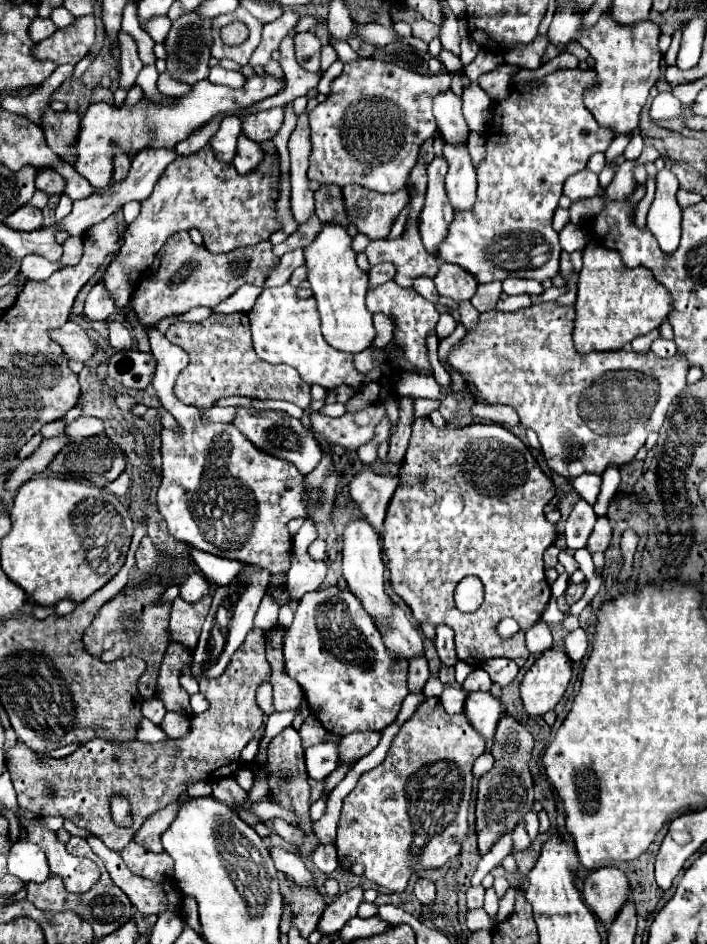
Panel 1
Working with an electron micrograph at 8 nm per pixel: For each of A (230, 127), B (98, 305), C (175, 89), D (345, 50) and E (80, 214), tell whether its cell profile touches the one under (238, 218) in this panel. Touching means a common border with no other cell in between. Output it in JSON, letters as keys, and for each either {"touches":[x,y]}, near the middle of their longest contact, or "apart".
{"A":{"touches":[216,156]},"B":{"touches":[109,295]},"C":"apart","D":"apart","E":{"touches":[158,179]}}

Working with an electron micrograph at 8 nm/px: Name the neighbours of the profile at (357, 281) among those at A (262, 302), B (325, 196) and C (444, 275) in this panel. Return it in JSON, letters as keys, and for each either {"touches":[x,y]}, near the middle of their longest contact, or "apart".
{"A":{"touches":[321,331]},"B":{"touches":[334,224]},"C":"apart"}

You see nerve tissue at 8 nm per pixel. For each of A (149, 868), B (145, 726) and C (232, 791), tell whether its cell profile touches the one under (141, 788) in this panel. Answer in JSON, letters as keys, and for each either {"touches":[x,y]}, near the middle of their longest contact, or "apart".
{"A":{"touches":[126,844]},"B":{"touches":[151,742]},"C":{"touches":[222,777]}}

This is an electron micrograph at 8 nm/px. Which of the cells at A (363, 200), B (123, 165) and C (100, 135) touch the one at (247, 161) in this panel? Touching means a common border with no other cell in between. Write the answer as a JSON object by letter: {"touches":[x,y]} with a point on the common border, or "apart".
{"A":"apart","B":"apart","C":"apart"}

